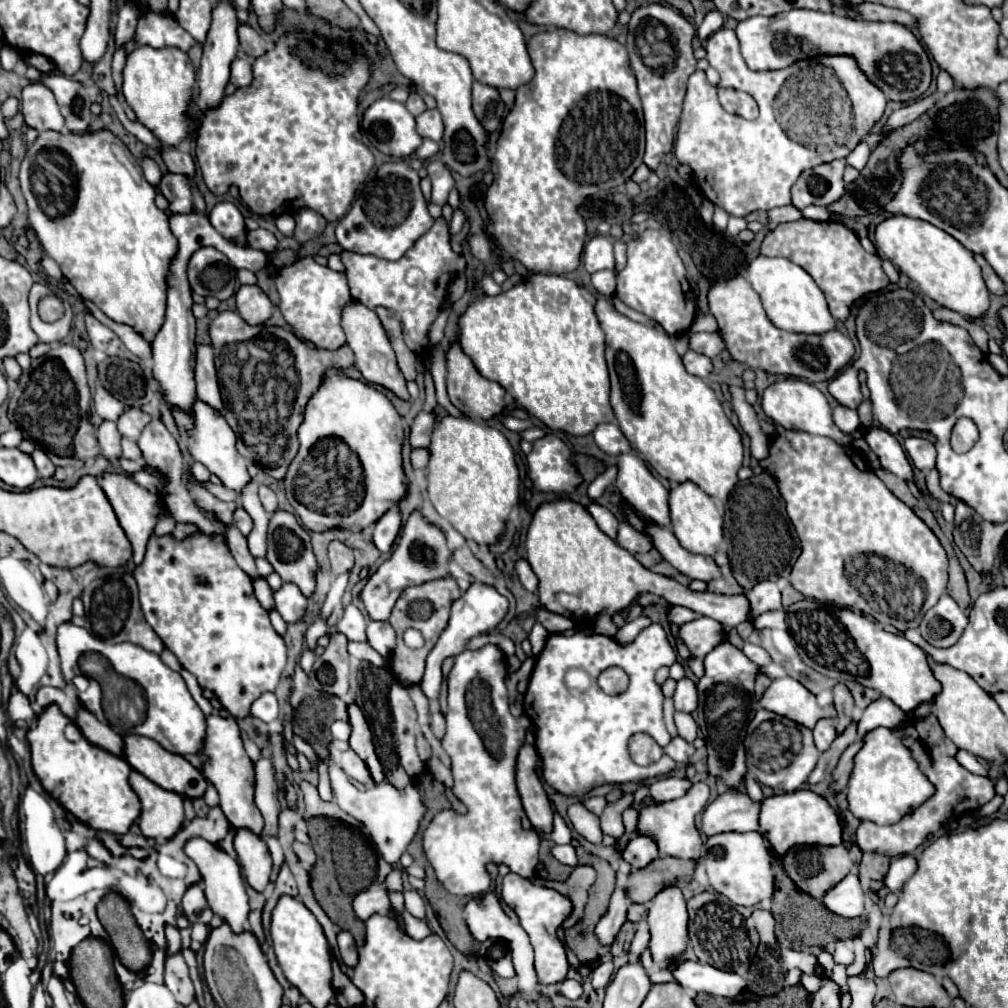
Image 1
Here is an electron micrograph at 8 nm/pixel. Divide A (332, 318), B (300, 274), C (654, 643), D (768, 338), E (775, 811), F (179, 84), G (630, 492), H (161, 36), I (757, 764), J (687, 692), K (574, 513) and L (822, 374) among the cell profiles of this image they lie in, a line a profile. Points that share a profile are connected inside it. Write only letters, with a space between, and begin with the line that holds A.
A B
C
D L
E
F
G
H
I
J
K

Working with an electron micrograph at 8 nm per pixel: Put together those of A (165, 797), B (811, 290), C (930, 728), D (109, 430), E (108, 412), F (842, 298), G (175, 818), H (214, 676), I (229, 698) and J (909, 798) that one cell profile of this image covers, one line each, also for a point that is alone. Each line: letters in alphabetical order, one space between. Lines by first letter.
A G
B
C
D
E
F
H I
J

